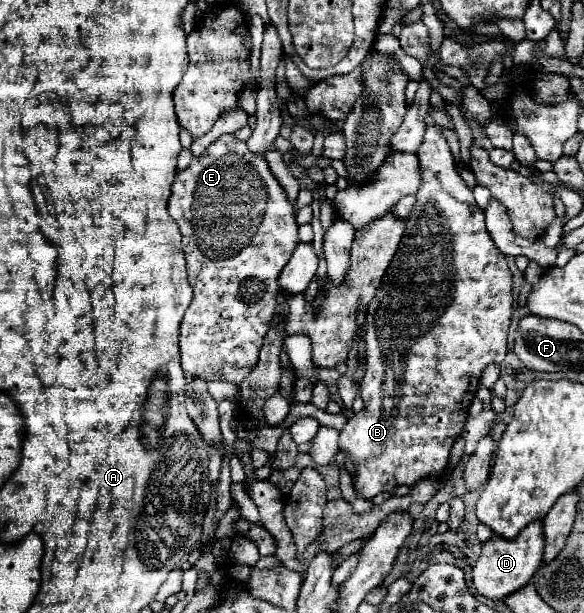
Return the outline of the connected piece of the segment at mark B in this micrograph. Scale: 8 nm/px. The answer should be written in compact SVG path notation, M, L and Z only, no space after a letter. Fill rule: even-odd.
M438 125L434 127L426 127L424 133L424 141L416 151L418 161L420 161L420 173L422 173L422 185L416 193L416 207L412 209L410 217L406 219L406 229L402 235L402 241L398 245L396 255L392 257L378 293L374 295L374 301L368 305L368 315L366 315L366 375L364 381L360 385L360 397L364 399L364 411L352 415L346 425L340 431L340 453L342 455L350 455L356 459L358 463L358 475L354 481L354 491L358 497L362 499L372 499L378 493L384 491L394 491L398 485L406 485L406 487L414 487L420 479L426 479L430 475L440 475L446 469L448 463L448 455L450 449L454 445L454 441L460 437L466 417L468 417L468 407L478 391L478 383L480 377L484 373L484 369L488 365L500 365L506 357L506 337L508 337L508 327L510 327L510 319L512 319L512 311L514 311L514 299L512 299L512 273L508 269L508 263L504 259L504 255L500 253L500 249L494 245L494 241L490 239L486 225L484 225L484 211L476 205L472 189L468 189L462 181L462 177L456 171L456 163L452 159L450 147L446 143L446 137L442 135L442 131L438 129Z

